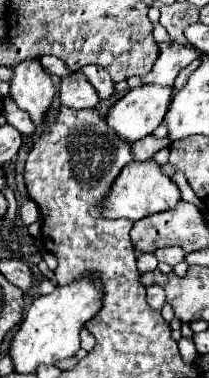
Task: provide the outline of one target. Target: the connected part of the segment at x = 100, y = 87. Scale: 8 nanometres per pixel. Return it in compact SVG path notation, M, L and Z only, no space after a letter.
M86 66L82 70L82 74L86 74L88 82L96 88L96 92L100 94L102 100L114 96L114 82L112 82L110 74L104 68L100 68L100 66Z

